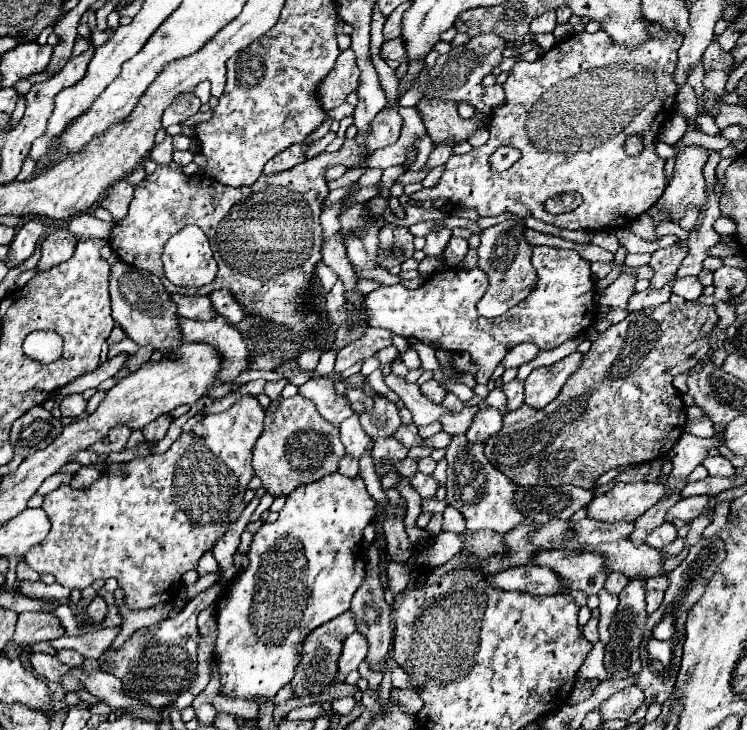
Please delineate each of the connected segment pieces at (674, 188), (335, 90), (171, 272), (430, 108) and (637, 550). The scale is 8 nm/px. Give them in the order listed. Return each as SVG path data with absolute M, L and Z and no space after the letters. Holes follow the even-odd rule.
M687 146L675 156L675 172L669 188L657 200L657 208L669 214L673 222L685 216L689 206L701 208L705 200L703 166L707 162L707 148Z
M351 48L343 50L333 66L333 70L319 84L317 98L321 106L329 112L345 102L345 98L359 86L359 68L355 62L355 52ZM327 80L327 82L325 82Z
M187 226L167 240L163 270L175 286L187 288L205 286L215 278L217 264L201 228Z
M429 100L429 102L419 102L417 104L427 134L431 136L433 144L443 144L445 140L451 140L453 144L465 142L475 130L477 130L477 120L463 120L457 114L455 104L443 104L439 100Z
M619 540L613 544L601 544L593 548L607 556L607 570L611 572L623 572L629 578L651 578L663 574L661 562L665 560L657 548L651 548L647 544L635 546L631 540Z

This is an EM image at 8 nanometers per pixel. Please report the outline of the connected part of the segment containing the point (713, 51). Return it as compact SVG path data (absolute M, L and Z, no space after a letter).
M713 40L707 46L707 52L703 52L703 66L707 70L709 68L717 68L717 70L723 70L725 74L731 74L731 54L725 54L721 50L721 46Z

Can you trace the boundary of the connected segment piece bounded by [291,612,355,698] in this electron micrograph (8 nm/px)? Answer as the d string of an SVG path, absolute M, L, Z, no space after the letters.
M345 612L345 614L337 616L335 620L329 620L327 624L319 626L315 632L311 632L311 636L307 636L307 640L303 642L303 660L299 662L297 674L291 682L295 688L295 698L317 696L327 684L337 680L335 672L337 672L337 660L341 656L343 640L353 632L355 632L355 620L353 620L351 612Z

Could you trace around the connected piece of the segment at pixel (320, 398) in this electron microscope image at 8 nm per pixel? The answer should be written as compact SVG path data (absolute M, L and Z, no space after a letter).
M325 376L311 378L299 388L299 394L303 398L311 400L317 406L319 414L325 420L329 420L331 424L335 424L337 428L341 426L343 420L347 420L349 416L355 414L347 396L339 396L335 392L335 386L331 384L331 378L325 378Z

